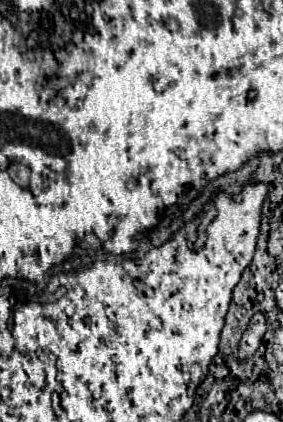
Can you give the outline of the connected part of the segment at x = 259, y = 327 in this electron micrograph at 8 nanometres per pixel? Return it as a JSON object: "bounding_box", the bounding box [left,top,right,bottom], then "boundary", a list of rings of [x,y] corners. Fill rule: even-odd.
{"bounding_box":[238,313,266,359],"boundary":[[[256,313],[256,315],[250,319],[250,323],[248,323],[248,327],[246,327],[246,331],[244,331],[242,339],[240,339],[238,357],[240,357],[240,359],[252,357],[254,351],[258,349],[258,345],[262,343],[264,333],[266,333],[266,317],[264,317],[264,313]]]}

